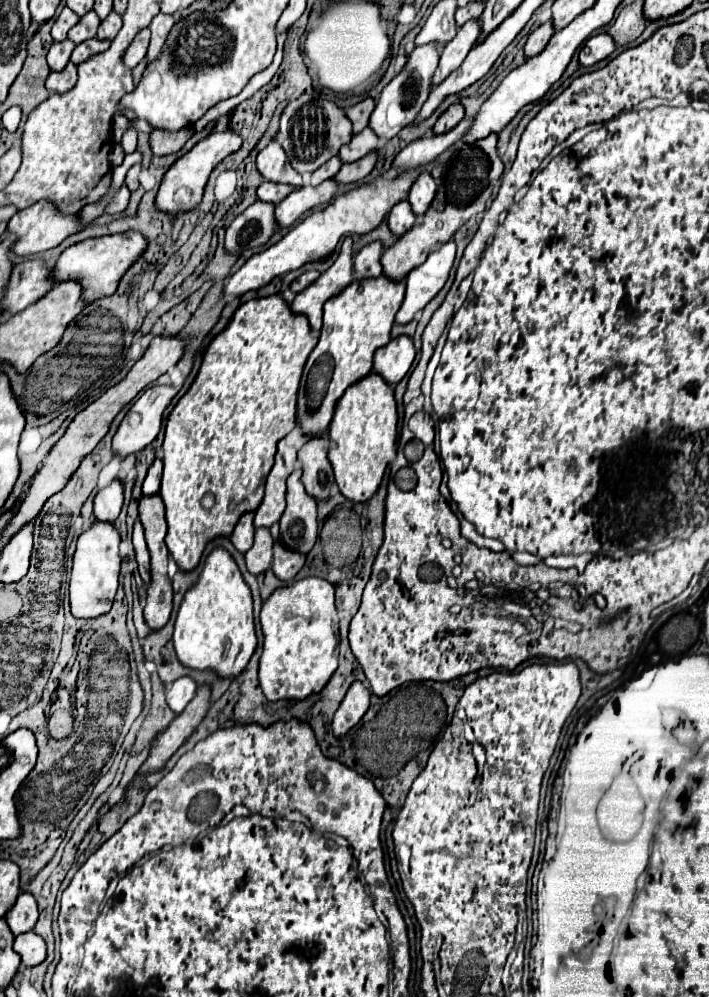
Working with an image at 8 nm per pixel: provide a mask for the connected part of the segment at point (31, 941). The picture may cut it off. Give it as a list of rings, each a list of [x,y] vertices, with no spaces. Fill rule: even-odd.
[[[26,932],[24,936],[16,936],[14,950],[20,954],[22,964],[28,968],[38,966],[46,960],[46,942],[34,932]]]

